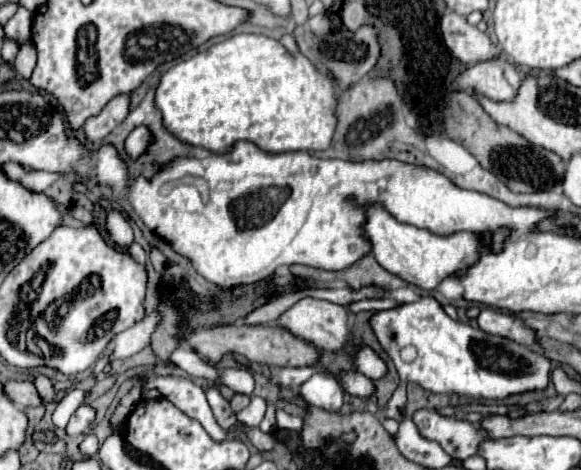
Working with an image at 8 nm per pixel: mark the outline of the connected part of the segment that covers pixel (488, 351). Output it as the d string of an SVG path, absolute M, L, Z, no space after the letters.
M435 298L377 312L371 326L391 356L403 382L415 382L435 394L459 394L463 398L503 400L549 386L551 360L515 340L487 334L471 324L451 320Z

